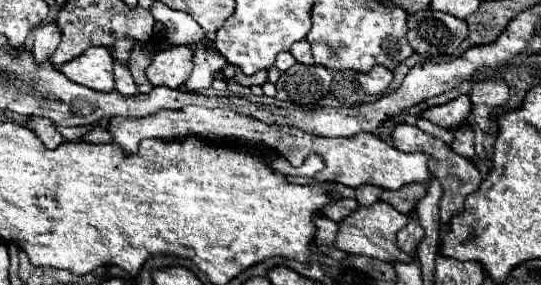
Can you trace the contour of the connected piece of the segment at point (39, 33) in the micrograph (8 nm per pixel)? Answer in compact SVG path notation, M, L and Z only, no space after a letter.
M40 23L34 29L34 57L38 63L48 61L50 55L56 51L56 47L60 45L62 39L62 31L58 29L58 23Z

